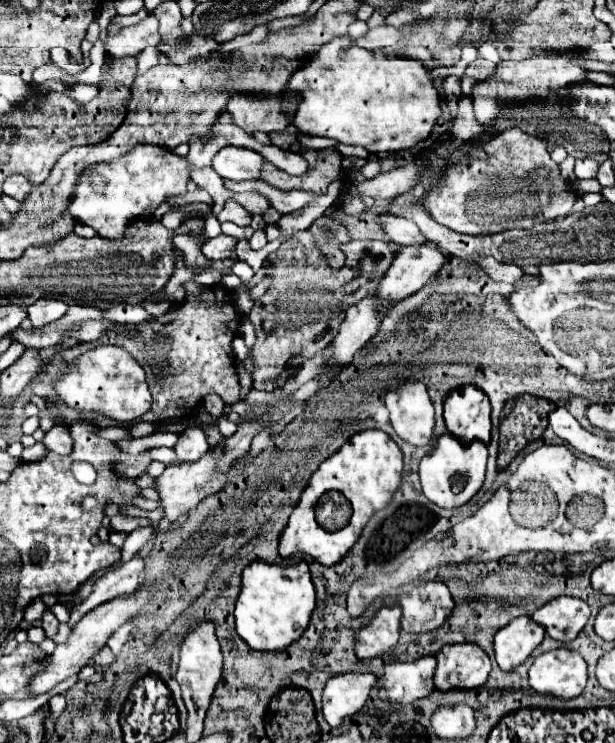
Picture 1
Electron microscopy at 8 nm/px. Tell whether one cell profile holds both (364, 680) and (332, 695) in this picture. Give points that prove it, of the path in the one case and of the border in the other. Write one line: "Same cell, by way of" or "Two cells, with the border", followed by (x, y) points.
Same cell, by way of (349, 693)

